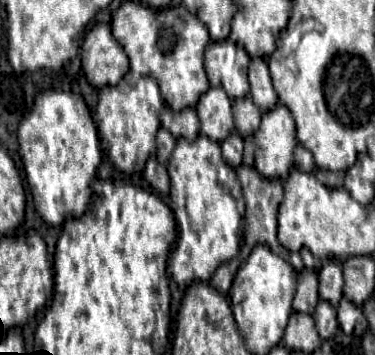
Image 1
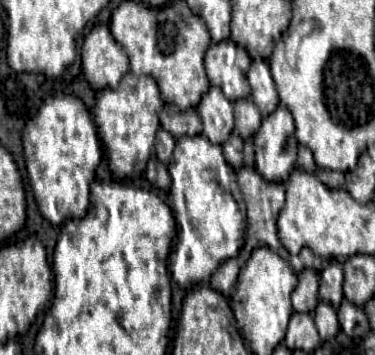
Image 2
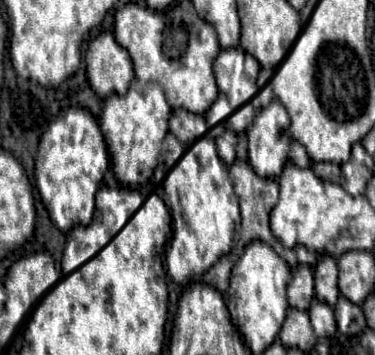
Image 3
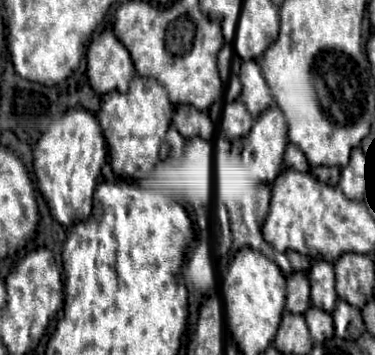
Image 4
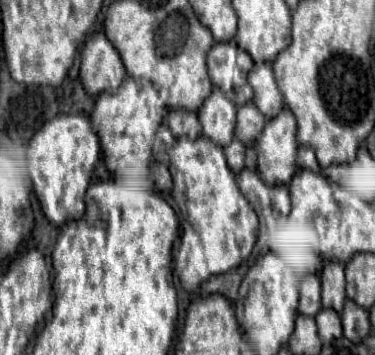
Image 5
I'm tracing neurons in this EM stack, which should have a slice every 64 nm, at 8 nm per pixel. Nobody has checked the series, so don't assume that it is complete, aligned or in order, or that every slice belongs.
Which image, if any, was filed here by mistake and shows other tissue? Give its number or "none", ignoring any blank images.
none

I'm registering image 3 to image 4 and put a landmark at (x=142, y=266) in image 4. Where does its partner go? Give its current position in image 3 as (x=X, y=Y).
(x=129, y=261)

